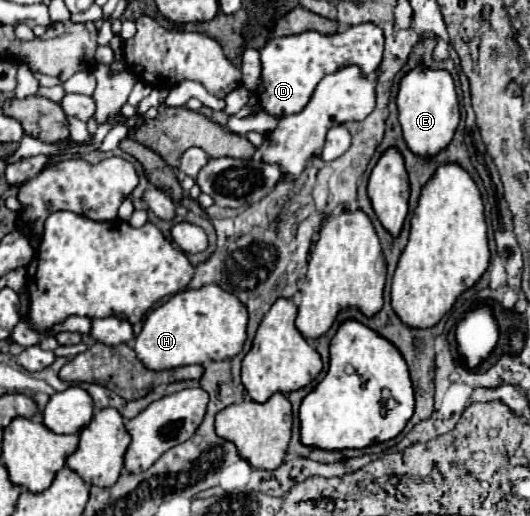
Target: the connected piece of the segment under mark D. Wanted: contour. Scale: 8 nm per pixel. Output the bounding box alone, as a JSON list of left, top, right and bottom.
[257,23,385,117]

